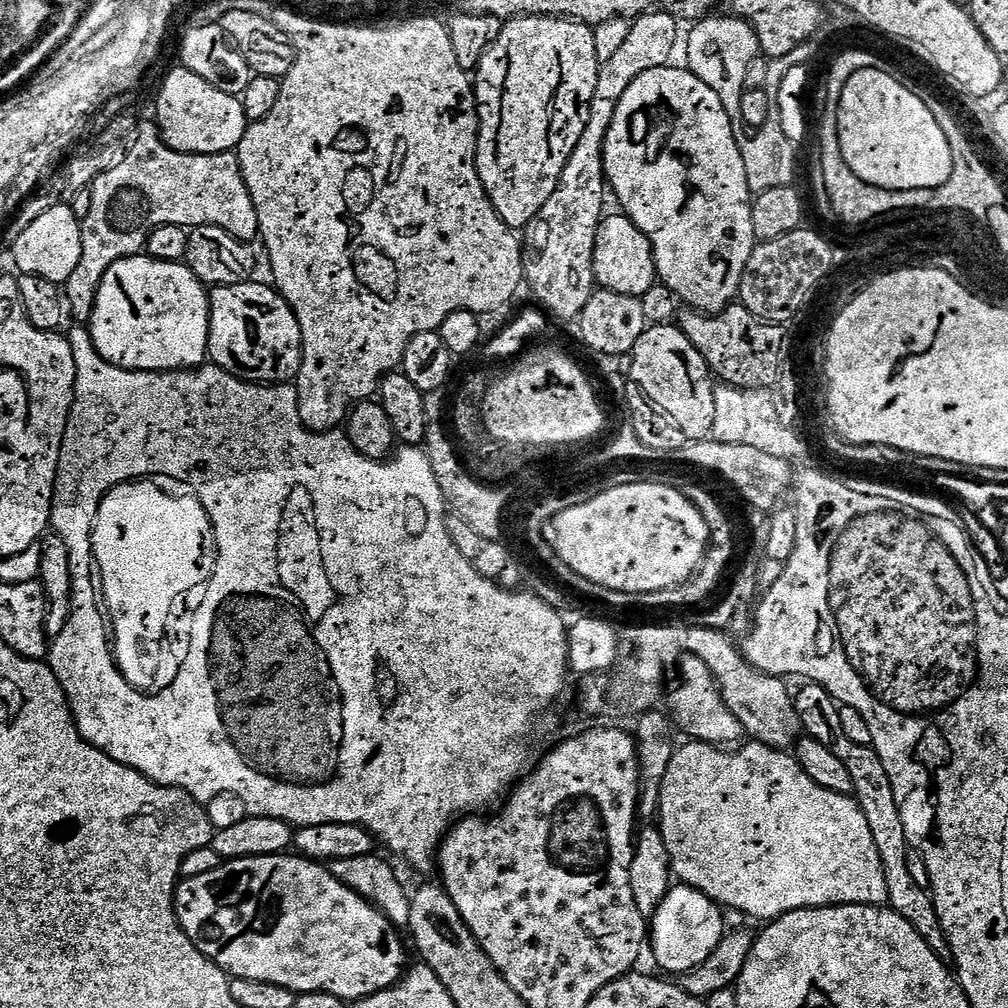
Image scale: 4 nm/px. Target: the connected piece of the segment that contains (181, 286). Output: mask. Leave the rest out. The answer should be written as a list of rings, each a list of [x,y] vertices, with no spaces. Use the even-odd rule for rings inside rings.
[[[141,254],[139,256],[128,256],[124,260],[114,262],[114,266],[108,268],[108,273],[102,278],[100,290],[96,295],[96,305],[90,317],[90,331],[92,333],[92,344],[100,351],[100,356],[112,364],[117,364],[120,368],[129,368],[135,372],[179,372],[201,367],[209,359],[208,335],[210,335],[211,322],[212,301],[209,289],[188,269],[187,263],[171,264],[161,260],[153,260],[151,256]]]

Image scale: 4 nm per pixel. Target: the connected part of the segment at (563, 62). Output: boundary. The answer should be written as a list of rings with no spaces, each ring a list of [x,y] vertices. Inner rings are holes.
[[[517,16],[515,20],[503,25],[496,42],[498,46],[501,45],[500,52],[504,55],[503,67],[508,68],[508,88],[504,88],[502,82],[496,84],[496,78],[488,78],[494,60],[491,53],[486,52],[475,71],[473,83],[475,98],[482,102],[478,108],[480,145],[476,148],[476,165],[496,213],[506,221],[509,228],[524,230],[544,209],[546,202],[550,202],[566,170],[570,154],[574,154],[574,148],[582,138],[582,130],[586,130],[602,63],[595,49],[593,29],[567,18]],[[492,86],[494,90],[504,88],[503,98],[492,98]]]

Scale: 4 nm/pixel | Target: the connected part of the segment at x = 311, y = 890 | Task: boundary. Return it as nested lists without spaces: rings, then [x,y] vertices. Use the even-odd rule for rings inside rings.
[[[281,854],[279,856],[251,856],[241,860],[229,860],[221,863],[218,870],[210,870],[210,874],[198,874],[198,878],[181,879],[176,886],[176,917],[180,923],[181,932],[185,932],[194,942],[194,946],[206,954],[212,961],[223,968],[232,978],[246,978],[258,982],[274,982],[274,986],[286,986],[297,994],[302,992],[325,992],[338,998],[355,1002],[372,996],[387,988],[393,988],[400,983],[402,973],[409,963],[404,953],[404,944],[396,933],[397,925],[389,920],[376,905],[369,900],[363,900],[353,888],[347,888],[323,863],[315,860],[305,860],[299,854]]]

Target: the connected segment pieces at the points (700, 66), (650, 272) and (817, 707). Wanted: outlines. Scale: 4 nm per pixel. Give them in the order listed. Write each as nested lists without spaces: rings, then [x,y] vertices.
[[[707,16],[697,21],[688,36],[686,46],[686,66],[697,78],[722,98],[728,115],[736,118],[740,115],[740,103],[745,94],[745,82],[750,64],[759,57],[761,48],[754,33],[754,27],[743,18],[728,16],[714,18]]]
[[[608,214],[601,220],[600,229],[596,235],[594,268],[597,285],[601,289],[618,294],[644,298],[647,297],[647,292],[658,284],[652,244],[646,238],[646,234],[638,230],[636,223],[623,214],[617,214],[617,216]]]
[[[808,682],[803,686],[805,688],[800,693],[797,691],[794,696],[796,709],[800,715],[800,727],[811,739],[822,742],[822,746],[826,746],[834,754],[838,754],[838,758],[842,758],[842,766],[846,766],[846,770],[850,770],[854,799],[863,810],[863,816],[867,820],[867,825],[870,826],[883,866],[889,907],[914,926],[940,960],[951,961],[952,948],[941,928],[936,904],[929,891],[914,881],[907,867],[906,854],[910,845],[905,836],[905,826],[902,825],[900,807],[894,798],[894,786],[890,786],[890,774],[886,774],[886,766],[882,766],[882,758],[878,758],[875,748],[859,745],[846,738],[839,717],[841,705],[822,685]]]

